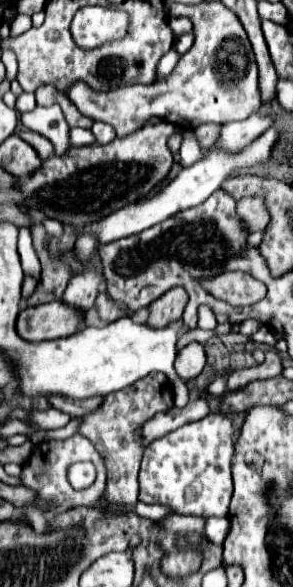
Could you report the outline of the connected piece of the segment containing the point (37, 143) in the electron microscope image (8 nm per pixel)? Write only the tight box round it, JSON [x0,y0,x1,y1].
[20,131,54,159]

